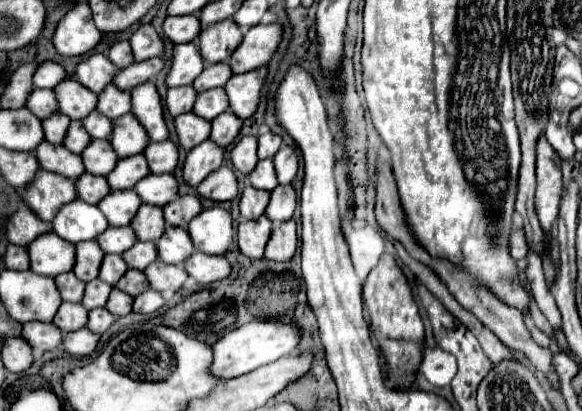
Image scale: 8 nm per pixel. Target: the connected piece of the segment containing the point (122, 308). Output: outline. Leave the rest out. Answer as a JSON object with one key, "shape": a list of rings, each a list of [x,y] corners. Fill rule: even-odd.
{"shape":[[[113,290],[109,300],[107,300],[107,308],[109,312],[115,316],[115,318],[121,318],[121,316],[127,316],[131,312],[131,304],[133,304],[133,298],[121,290]]]}

